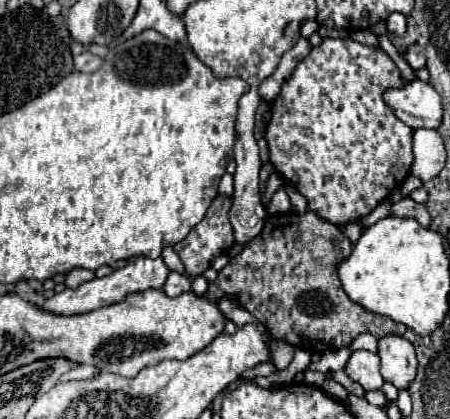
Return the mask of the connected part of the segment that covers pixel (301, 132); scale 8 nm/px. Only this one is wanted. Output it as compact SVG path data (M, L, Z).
M323 39L323 43L319 47L313 47L311 53L295 67L291 79L283 85L281 93L277 95L277 99L273 101L273 107L271 107L271 121L267 125L267 143L269 143L269 159L271 163L275 165L275 171L291 185L297 187L299 193L303 193L309 201L309 209L313 213L317 213L321 219L329 221L329 223L347 223L347 221L353 221L357 217L363 217L363 215L369 215L381 201L385 201L395 189L401 187L401 183L405 181L407 173L409 173L409 167L413 163L413 151L411 151L411 139L413 139L413 131L401 123L393 111L387 107L387 103L383 101L383 91L389 89L389 87L401 87L403 85L403 79L401 79L401 73L397 69L397 65L389 59L389 55L383 51L383 49L373 49L373 47L367 47L363 43L357 43L353 39Z

